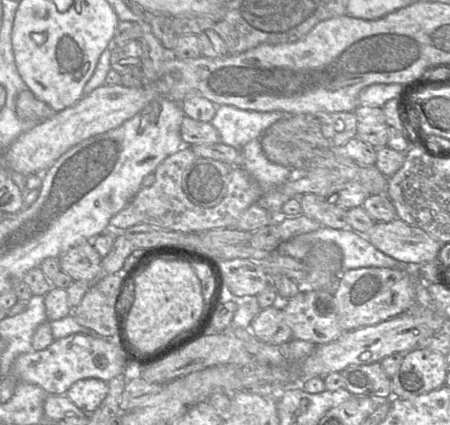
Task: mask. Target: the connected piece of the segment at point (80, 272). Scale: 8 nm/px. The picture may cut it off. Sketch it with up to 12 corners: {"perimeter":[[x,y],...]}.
{"perimeter":[[92,242],[59,257],[74,281],[93,282],[102,257]]}

